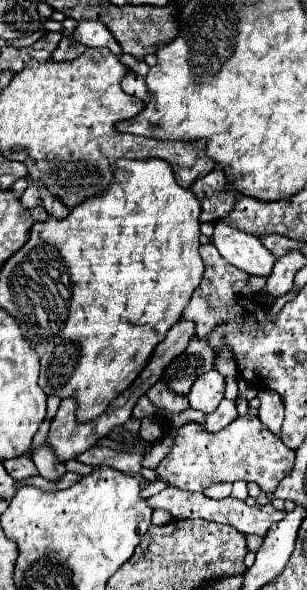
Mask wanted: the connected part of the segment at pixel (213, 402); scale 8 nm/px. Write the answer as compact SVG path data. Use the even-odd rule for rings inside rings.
M211 369L193 383L187 395L189 407L199 409L203 413L213 413L223 399L223 391L225 391L225 377L217 369Z

